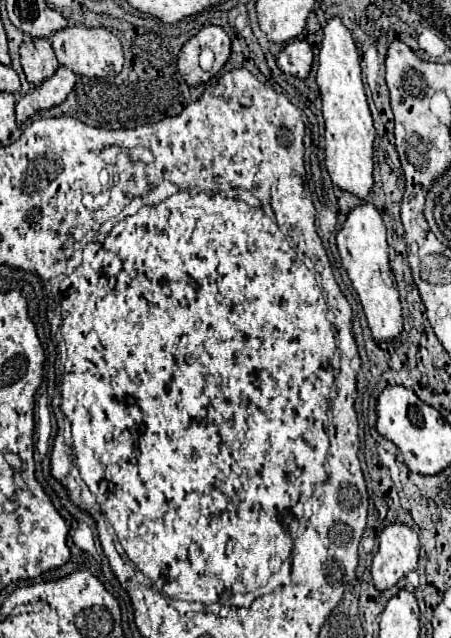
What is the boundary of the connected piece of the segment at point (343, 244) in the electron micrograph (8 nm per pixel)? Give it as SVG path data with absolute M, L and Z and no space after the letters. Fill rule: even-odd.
M363 202L347 214L341 230L337 230L337 248L341 254L341 264L363 304L373 338L385 340L385 342L393 340L401 332L401 326L403 326L401 304L399 304L399 294L395 288L395 276L389 266L387 230L385 230L379 210L371 202Z

